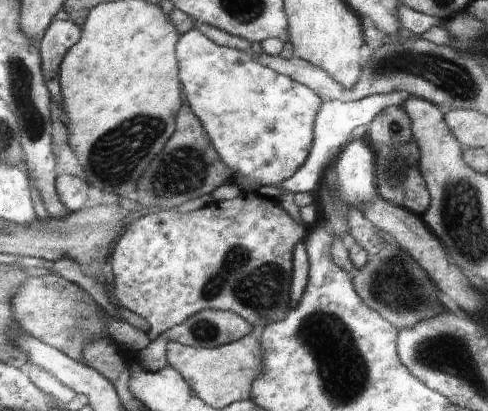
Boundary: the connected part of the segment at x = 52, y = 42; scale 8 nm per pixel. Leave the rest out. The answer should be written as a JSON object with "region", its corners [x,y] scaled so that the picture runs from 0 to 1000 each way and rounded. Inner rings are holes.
{"region":[[[148,46],[111,49],[84,100],[84,127],[92,144],[92,190],[98,195],[102,221],[111,221],[111,236],[123,246],[127,246],[123,163],[148,114],[166,102],[170,83],[172,71]]]}

